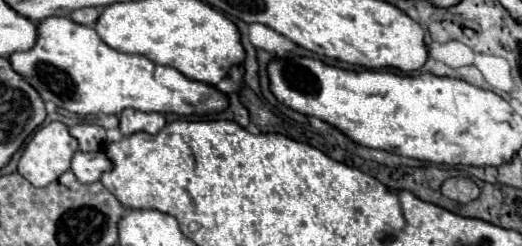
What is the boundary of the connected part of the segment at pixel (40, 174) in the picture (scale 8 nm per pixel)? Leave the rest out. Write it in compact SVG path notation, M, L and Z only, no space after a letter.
M59 121L43 125L35 131L35 137L23 149L17 171L35 187L45 187L65 171L73 153L77 151L77 141L69 135L67 127Z

